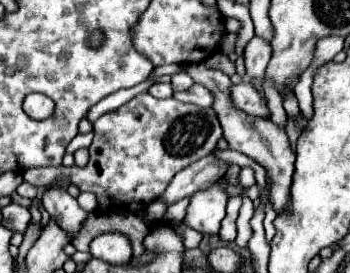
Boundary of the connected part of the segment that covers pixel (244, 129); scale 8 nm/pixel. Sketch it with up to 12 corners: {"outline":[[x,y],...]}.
{"outline":[[206,65],[188,75],[214,93],[228,149],[258,161],[278,215],[290,205],[294,153],[284,127],[234,107],[232,81]]}

